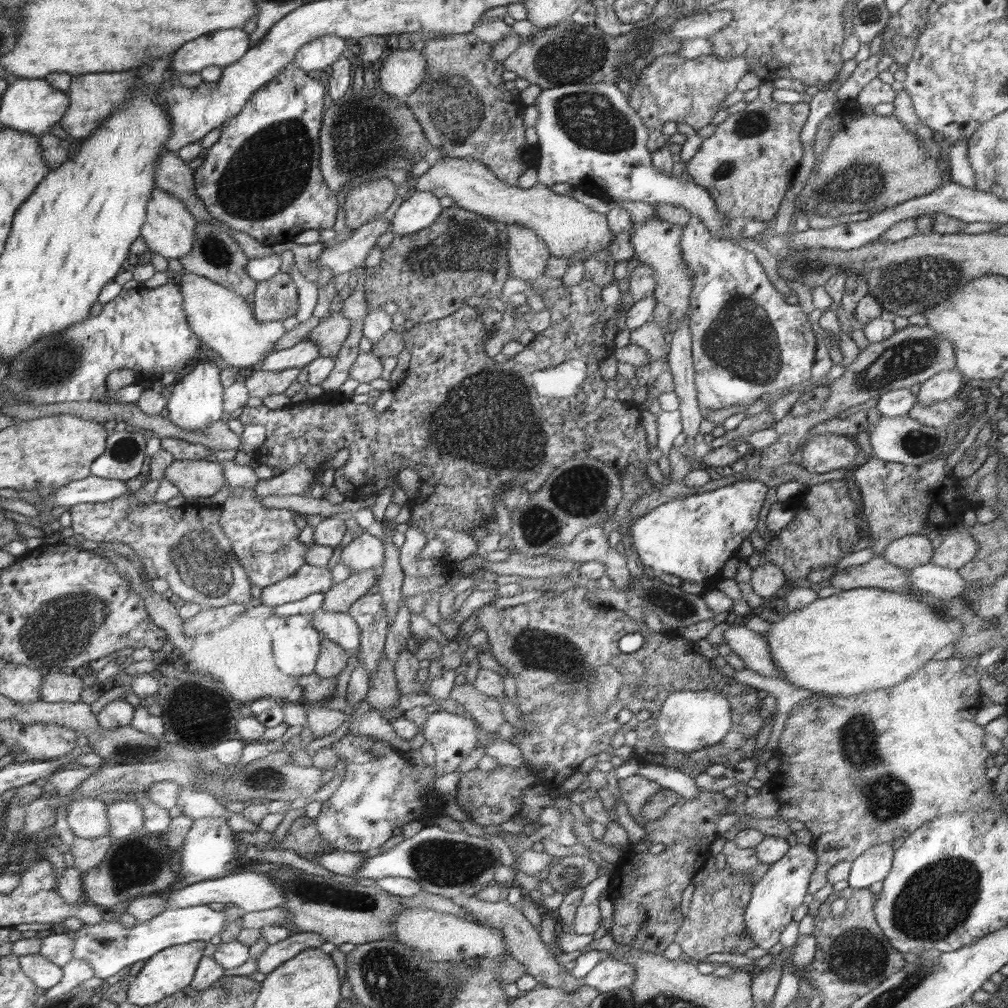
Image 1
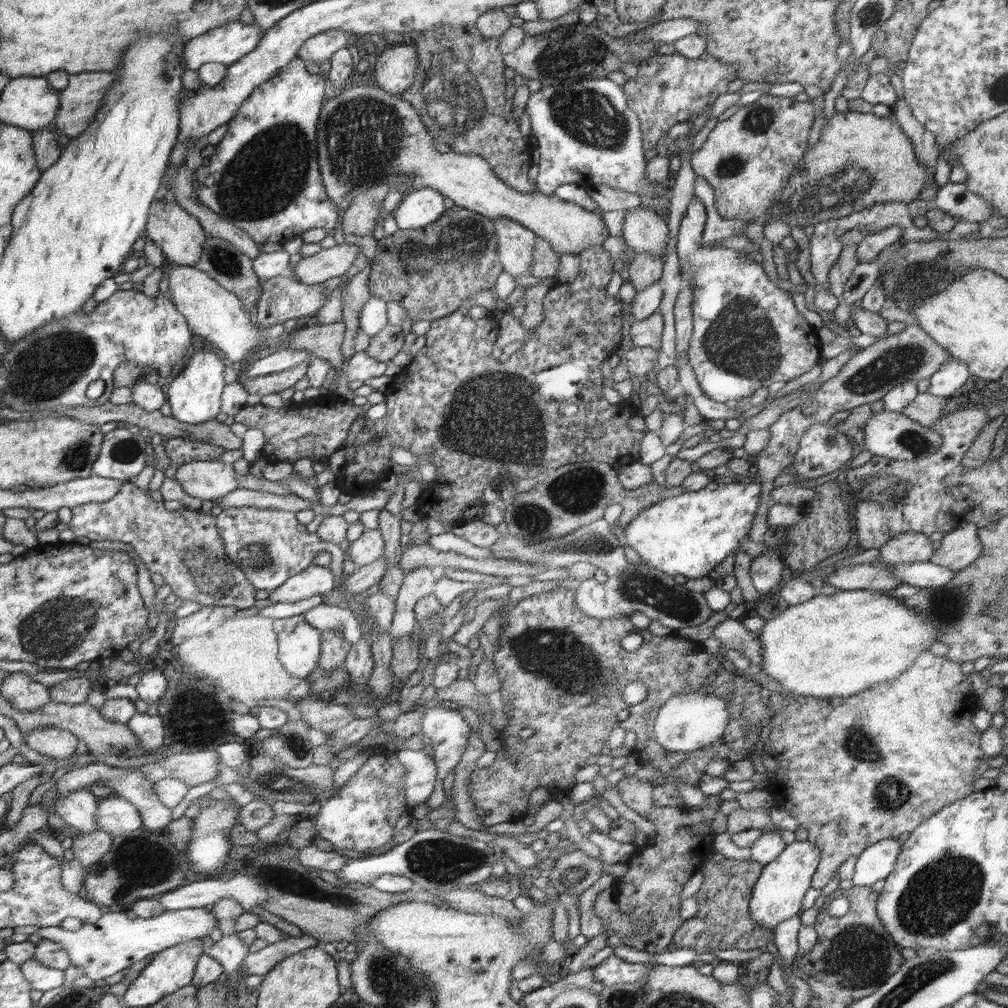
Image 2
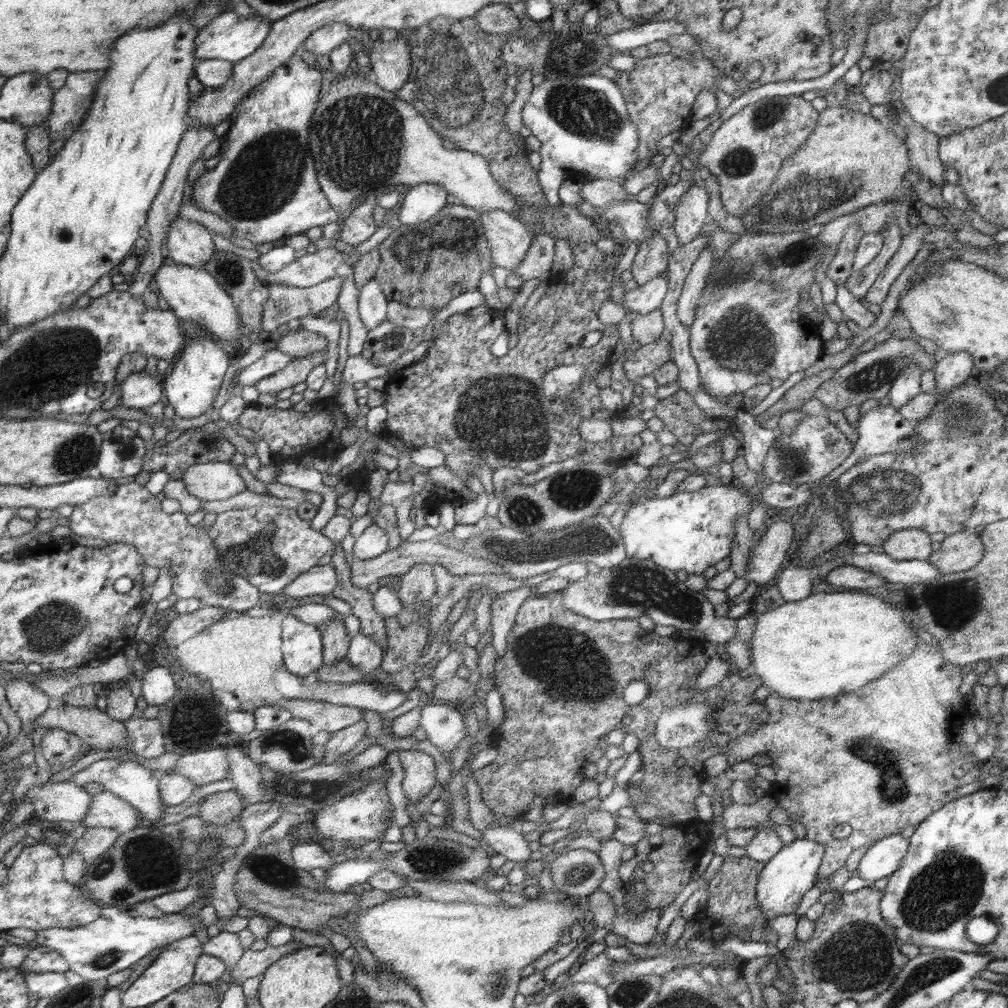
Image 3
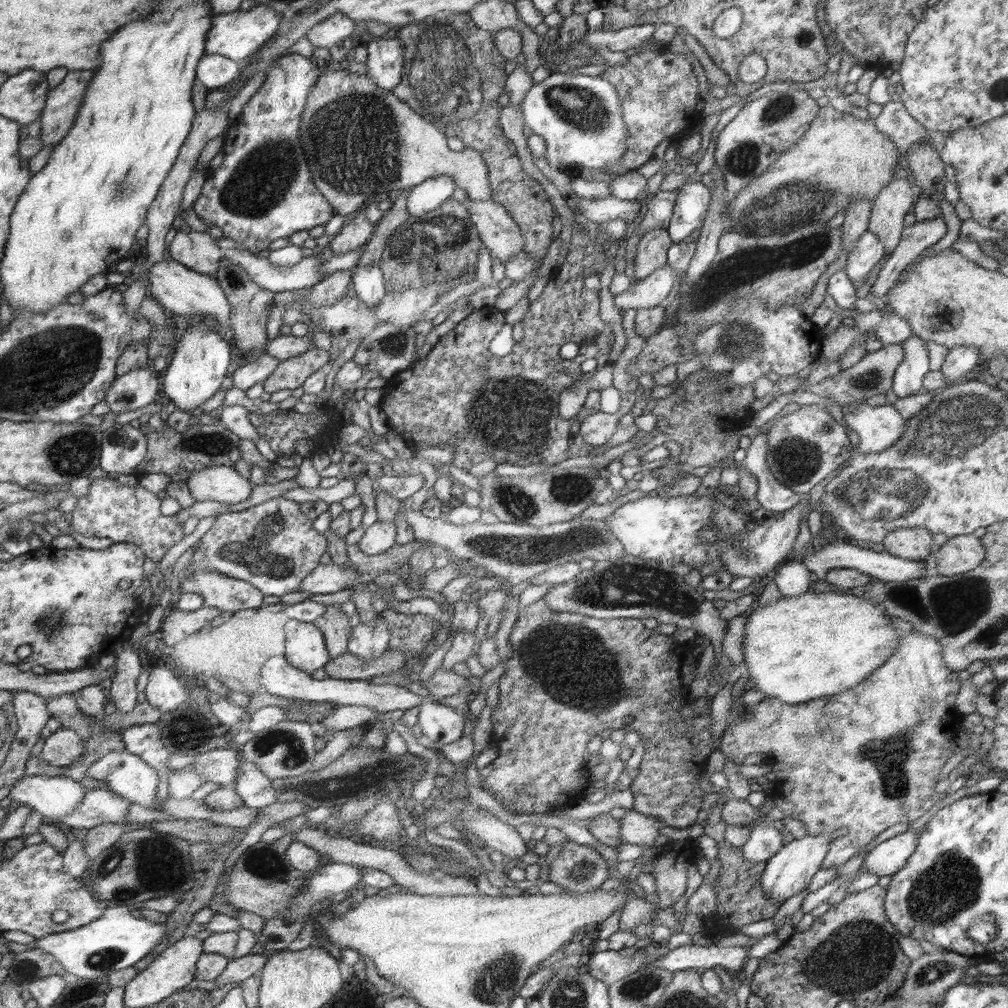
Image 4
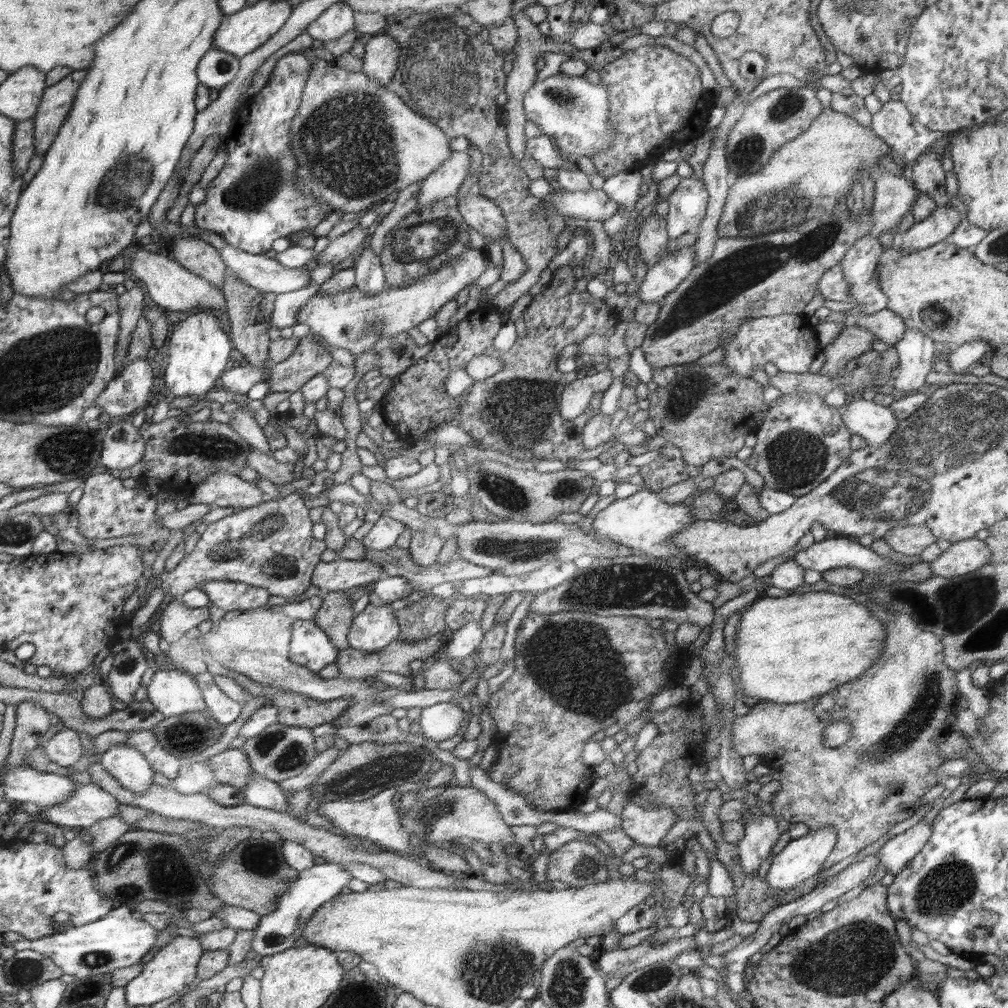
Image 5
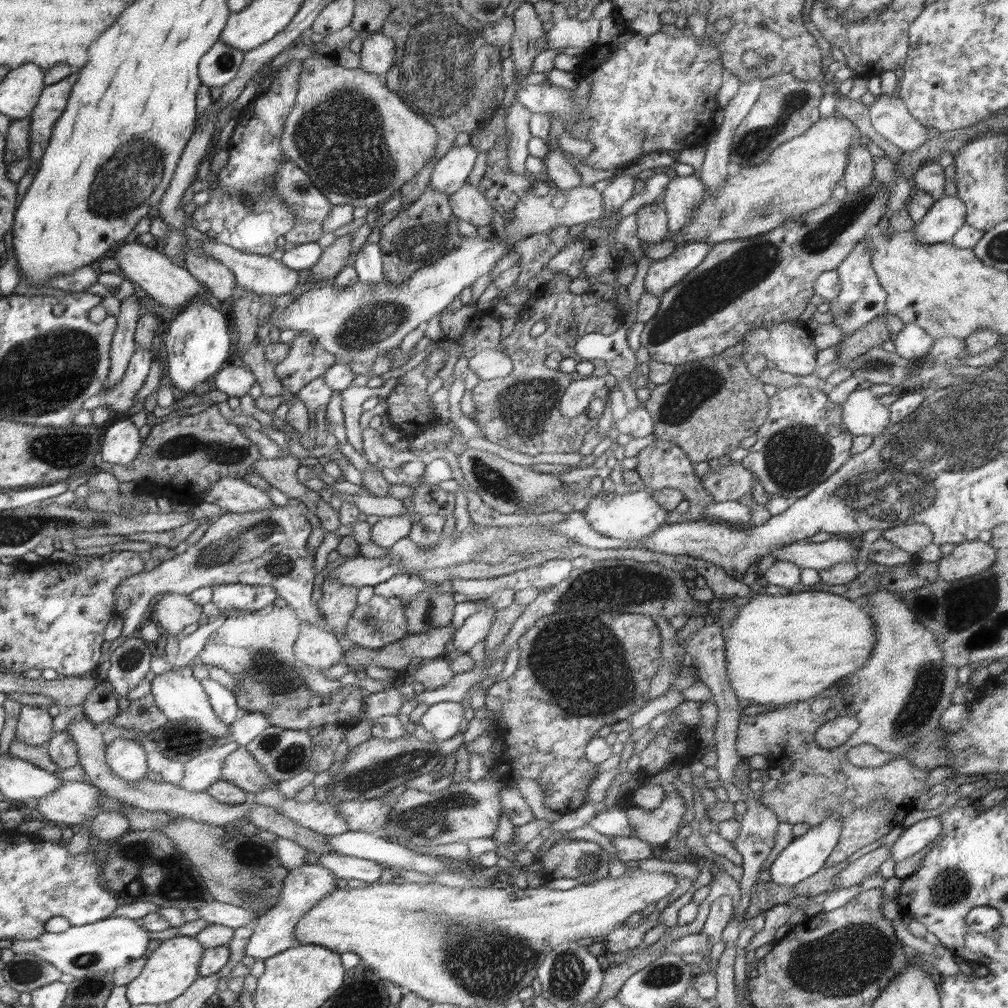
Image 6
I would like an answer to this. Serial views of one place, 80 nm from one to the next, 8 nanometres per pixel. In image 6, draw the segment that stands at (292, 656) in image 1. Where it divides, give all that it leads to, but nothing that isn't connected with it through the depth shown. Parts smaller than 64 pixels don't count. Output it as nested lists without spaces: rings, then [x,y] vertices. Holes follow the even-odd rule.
[[[308,623],[300,624],[300,634],[294,644],[294,658],[321,672],[344,662],[346,650],[336,636]]]

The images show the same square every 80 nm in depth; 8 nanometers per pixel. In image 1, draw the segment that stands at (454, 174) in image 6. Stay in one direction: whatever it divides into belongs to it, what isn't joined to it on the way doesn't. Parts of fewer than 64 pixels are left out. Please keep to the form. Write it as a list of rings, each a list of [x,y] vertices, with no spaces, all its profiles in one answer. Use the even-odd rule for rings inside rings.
[[[410,192],[394,214],[391,232],[406,236],[429,227],[444,210],[439,199],[431,192]]]

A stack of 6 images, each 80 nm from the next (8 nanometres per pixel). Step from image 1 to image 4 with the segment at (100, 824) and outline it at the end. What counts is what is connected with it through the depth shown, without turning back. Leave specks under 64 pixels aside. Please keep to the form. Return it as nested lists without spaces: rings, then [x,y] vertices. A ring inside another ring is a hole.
[[[24,774],[12,787],[9,796],[37,810],[45,823],[57,824],[57,820],[61,820],[81,803],[86,791],[79,781],[64,776],[28,777]]]

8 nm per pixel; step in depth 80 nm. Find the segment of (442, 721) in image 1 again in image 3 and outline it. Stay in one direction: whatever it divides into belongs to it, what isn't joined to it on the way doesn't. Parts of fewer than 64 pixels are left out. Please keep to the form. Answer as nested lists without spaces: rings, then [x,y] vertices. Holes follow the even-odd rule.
[[[422,691],[419,698],[421,707],[419,725],[433,746],[444,756],[450,757],[451,752],[467,737],[466,726],[458,709],[448,705],[427,703],[432,697],[432,693]]]

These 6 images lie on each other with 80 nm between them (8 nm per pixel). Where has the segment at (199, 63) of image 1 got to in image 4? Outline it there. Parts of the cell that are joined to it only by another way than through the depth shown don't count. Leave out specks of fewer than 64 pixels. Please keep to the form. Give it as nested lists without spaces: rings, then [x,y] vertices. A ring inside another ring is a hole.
[[[257,5],[249,11],[214,15],[212,28],[206,34],[205,55],[222,55],[236,62],[252,57],[275,36],[284,17],[264,5]]]

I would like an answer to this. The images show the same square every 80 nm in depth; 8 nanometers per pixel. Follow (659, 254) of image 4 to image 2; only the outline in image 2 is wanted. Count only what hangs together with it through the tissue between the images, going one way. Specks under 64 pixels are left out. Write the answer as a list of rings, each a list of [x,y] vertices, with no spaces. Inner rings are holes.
[[[647,252],[636,254],[628,268],[628,281],[630,281],[636,293],[644,291],[644,288],[652,286],[656,281],[661,281],[664,258],[651,256]]]

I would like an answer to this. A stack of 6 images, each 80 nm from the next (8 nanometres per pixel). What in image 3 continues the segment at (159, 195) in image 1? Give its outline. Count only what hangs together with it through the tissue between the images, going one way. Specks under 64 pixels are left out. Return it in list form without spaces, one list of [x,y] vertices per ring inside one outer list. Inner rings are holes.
[[[176,215],[165,236],[168,258],[180,265],[204,269],[216,253],[214,234],[202,223]]]

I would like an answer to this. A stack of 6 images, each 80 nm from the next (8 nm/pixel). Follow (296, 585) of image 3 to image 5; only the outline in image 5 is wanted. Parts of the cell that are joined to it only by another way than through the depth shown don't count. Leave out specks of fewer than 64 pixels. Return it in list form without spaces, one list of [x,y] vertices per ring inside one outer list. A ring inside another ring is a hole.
[[[338,559],[321,562],[313,577],[313,584],[320,592],[346,591],[354,587],[369,585],[386,576],[385,568],[366,560]]]

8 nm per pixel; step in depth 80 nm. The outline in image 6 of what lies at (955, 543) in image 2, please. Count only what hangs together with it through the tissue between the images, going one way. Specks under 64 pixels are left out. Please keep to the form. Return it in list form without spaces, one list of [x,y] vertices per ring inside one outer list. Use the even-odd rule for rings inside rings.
[[[978,539],[956,546],[938,561],[938,575],[944,582],[956,582],[976,576],[996,562],[996,550]]]

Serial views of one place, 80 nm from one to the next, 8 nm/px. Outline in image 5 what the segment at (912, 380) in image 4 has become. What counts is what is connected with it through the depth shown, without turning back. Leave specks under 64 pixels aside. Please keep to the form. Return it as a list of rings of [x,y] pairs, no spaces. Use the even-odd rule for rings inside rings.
[[[908,328],[893,347],[899,356],[897,374],[892,382],[895,392],[906,395],[926,390],[926,376],[933,370],[936,342],[922,331]]]

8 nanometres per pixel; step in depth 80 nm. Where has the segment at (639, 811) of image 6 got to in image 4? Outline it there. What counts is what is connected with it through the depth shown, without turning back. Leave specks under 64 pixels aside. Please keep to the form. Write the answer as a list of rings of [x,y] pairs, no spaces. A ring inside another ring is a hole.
[[[633,808],[627,809],[624,817],[619,820],[621,842],[652,847],[664,826],[655,816],[640,814]]]

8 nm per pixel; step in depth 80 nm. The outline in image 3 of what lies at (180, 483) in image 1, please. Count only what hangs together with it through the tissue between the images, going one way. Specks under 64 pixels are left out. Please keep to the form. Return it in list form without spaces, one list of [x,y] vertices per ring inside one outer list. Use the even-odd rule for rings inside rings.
[[[201,462],[189,466],[182,476],[189,494],[202,502],[228,500],[247,490],[237,467],[226,462]]]

